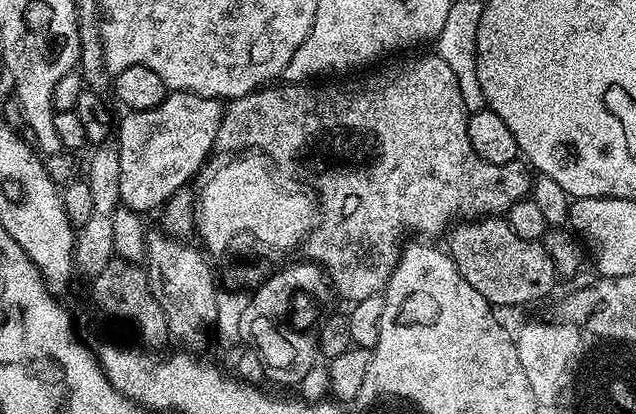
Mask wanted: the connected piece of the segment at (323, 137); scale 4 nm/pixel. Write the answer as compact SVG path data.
M438 53L419 55L416 59L403 59L400 63L393 64L392 67L383 67L380 71L365 76L364 79L351 79L348 83L327 83L324 87L311 86L315 85L310 82L264 85L257 91L250 91L248 95L242 95L240 99L230 100L224 106L215 145L220 152L223 150L231 151L227 153L262 153L276 168L279 166L283 171L296 171L308 183L306 186L310 188L317 200L317 211L321 218L312 226L305 240L306 258L312 263L319 264L326 271L334 294L338 298L340 295L343 299L351 299L352 304L357 304L365 297L382 292L383 288L387 286L393 269L399 263L401 250L399 234L402 231L416 231L419 234L416 236L419 237L431 237L427 235L439 234L442 236L456 221L470 221L480 217L499 217L508 212L515 202L528 198L533 179L530 174L527 176L528 168L522 162L490 164L489 161L483 160L478 155L470 143L469 129L467 128L469 112L463 106L457 77L453 73L453 69L449 69L449 65L445 65L445 61Z

